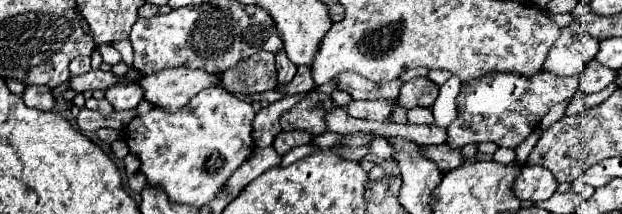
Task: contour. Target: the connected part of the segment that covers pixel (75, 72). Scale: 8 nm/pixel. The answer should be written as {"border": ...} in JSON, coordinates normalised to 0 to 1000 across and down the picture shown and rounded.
{"border":[[[124,262],[114,299],[111,299],[111,327],[114,327],[114,355],[127,355],[127,346],[137,346],[146,327],[146,271],[143,262]]]}

